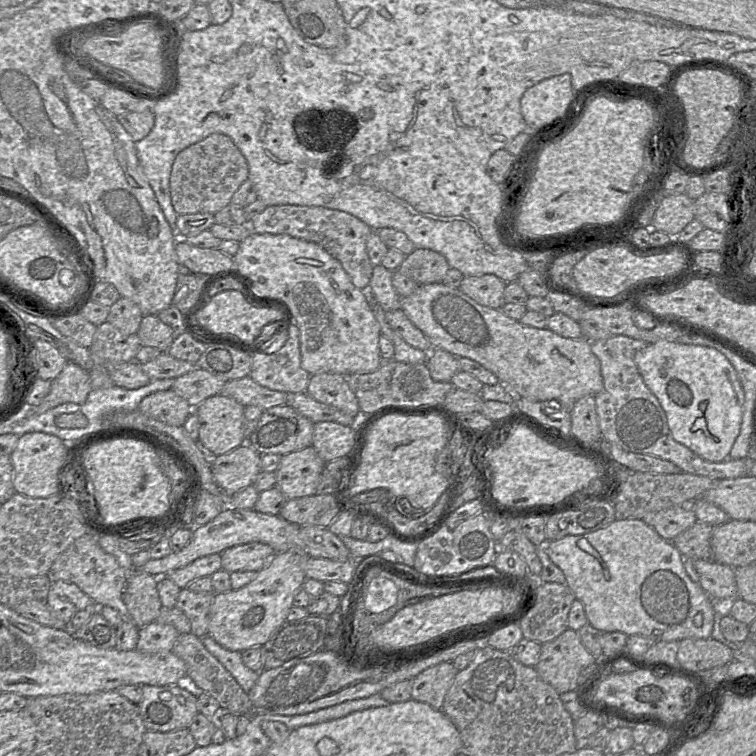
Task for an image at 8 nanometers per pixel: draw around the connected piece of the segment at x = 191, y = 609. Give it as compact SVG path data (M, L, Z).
M188 588L181 589L176 607L183 611L191 623L191 632L204 637L209 633L210 608L215 593L198 593Z

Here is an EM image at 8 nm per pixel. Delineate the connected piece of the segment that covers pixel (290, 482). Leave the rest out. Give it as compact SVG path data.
M312 446L300 451L283 455L276 475L276 486L287 499L295 499L316 494L325 462L319 457Z

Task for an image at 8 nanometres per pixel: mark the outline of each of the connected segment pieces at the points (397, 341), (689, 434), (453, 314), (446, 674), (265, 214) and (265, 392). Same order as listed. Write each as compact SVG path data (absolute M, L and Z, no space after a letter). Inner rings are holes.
M372 301L372 310L380 325L380 333L389 339L394 346L393 360L408 364L424 364L429 352L416 349L405 342L387 323L385 311Z
M657 341L639 350L635 363L663 408L673 438L707 461L727 459L740 433L744 405L744 391L729 360L710 346Z
M442 282L419 285L413 294L401 297L401 309L426 336L432 349L442 349L458 358L465 357L480 363L494 373L516 398L530 401L556 400L571 410L580 398L595 396L603 390L600 361L591 350L591 341L586 338L564 338L548 328L524 325L506 316L501 309L480 305L459 288L449 287Z
M441 662L425 669L412 680L411 699L441 710L457 672L452 662Z
M272 205L267 206L260 214L253 217L249 222L249 226L253 232L258 234L287 234L319 245L341 263L356 288L368 290L374 266L369 260L366 243L369 235L374 230L352 214L321 206Z
M249 376L226 382L220 394L235 399L245 407L257 406L263 411L287 402L287 393L263 387Z

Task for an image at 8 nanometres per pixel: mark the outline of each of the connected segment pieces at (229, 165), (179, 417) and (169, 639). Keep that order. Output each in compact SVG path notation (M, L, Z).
M213 133L176 156L170 175L172 205L178 215L215 214L231 203L232 196L248 179L248 163L232 139Z
M169 389L144 397L138 410L167 425L182 427L193 408L173 389Z
M153 621L139 628L136 649L149 653L172 651L179 635L180 633L174 626Z

